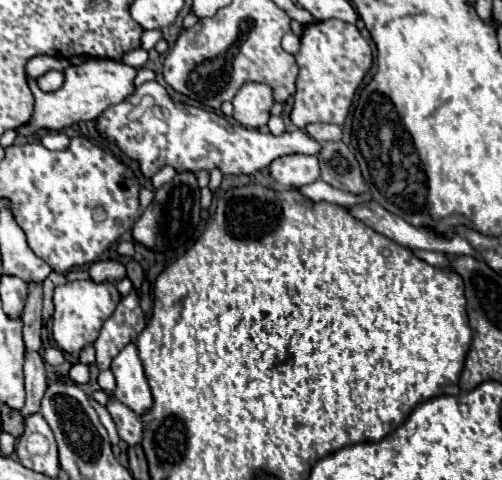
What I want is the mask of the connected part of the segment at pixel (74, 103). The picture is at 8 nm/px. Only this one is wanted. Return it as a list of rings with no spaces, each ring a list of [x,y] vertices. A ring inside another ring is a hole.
[[[88,59],[80,65],[72,65],[64,71],[64,85],[54,93],[40,91],[35,79],[28,80],[28,84],[34,95],[34,115],[32,121],[18,129],[20,135],[32,135],[38,129],[50,129],[60,131],[72,123],[78,121],[92,121],[98,119],[100,113],[104,113],[110,105],[118,105],[120,101],[128,99],[136,87],[134,77],[136,69],[118,61],[106,61],[106,59]]]

